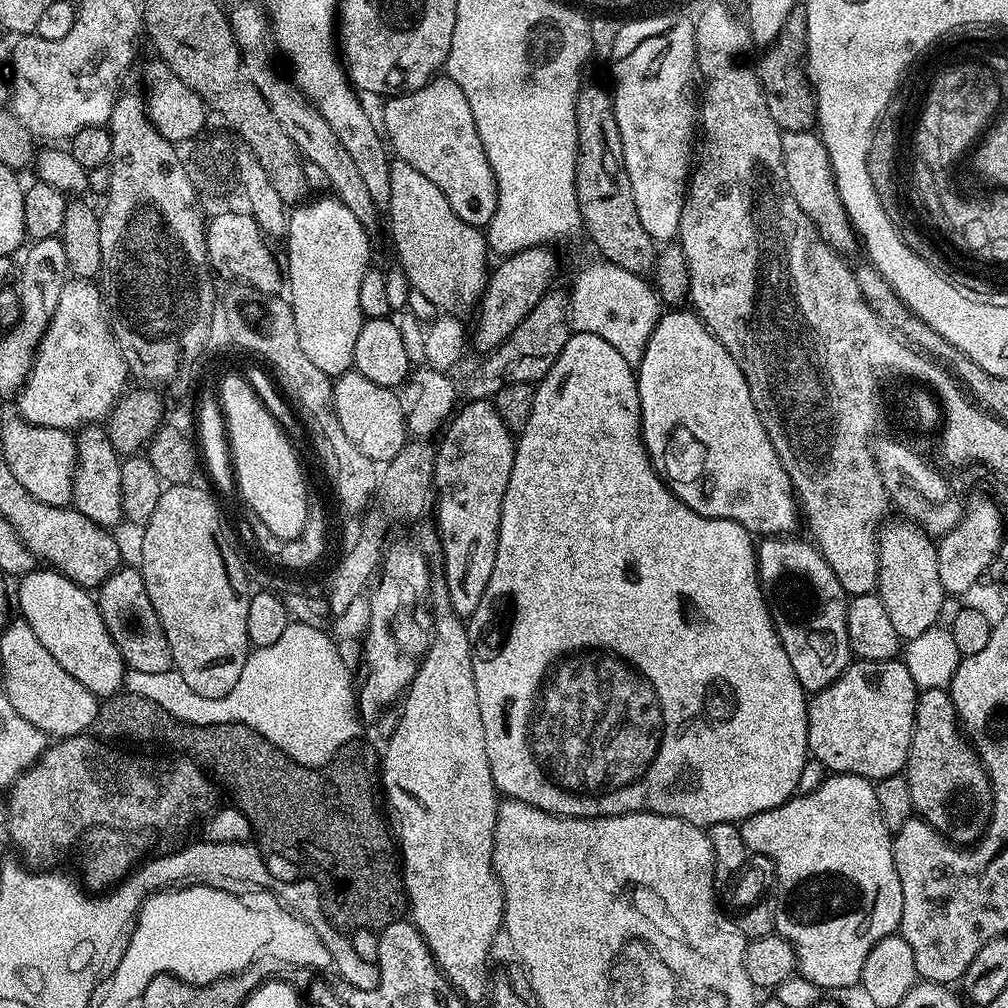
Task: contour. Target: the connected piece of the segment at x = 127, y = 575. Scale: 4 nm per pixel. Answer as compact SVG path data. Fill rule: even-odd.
M121 566L111 572L100 583L94 599L114 646L118 646L118 654L122 654L125 669L138 670L139 673L161 673L173 669L166 630L162 630L158 610L154 610L154 602L150 602L150 594L146 594L146 582L139 567Z

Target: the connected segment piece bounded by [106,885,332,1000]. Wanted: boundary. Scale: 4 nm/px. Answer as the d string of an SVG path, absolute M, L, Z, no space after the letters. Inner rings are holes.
M189 885L183 888L165 890L162 892L153 893L149 895L143 906L140 908L140 915L136 917L136 928L132 932L130 942L126 946L126 950L122 954L122 960L118 962L118 966L112 971L116 980L112 977L107 977L106 982L109 984L116 984L116 996L120 996L120 992L124 992L124 1000L128 1000L128 996L141 996L146 990L147 984L156 975L164 974L164 966L184 966L184 983L186 984L210 984L218 979L222 979L226 976L234 976L246 969L258 955L267 951L268 946L272 942L282 942L284 950L282 950L282 957L295 967L302 968L326 968L329 969L332 965L332 959L330 958L330 952L326 948L326 944L318 938L317 932L310 927L303 919L297 916L296 913L292 912L291 909L287 909L277 899L275 895L265 889L248 890L248 893L240 897L236 896L232 892L226 891L226 888L215 886L215 885Z

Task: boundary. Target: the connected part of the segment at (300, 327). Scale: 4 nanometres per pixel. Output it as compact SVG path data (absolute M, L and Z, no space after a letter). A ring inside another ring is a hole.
M327 195L298 203L291 209L286 237L286 292L288 288L294 326L298 330L298 346L302 346L306 358L310 358L310 362L314 362L318 370L335 378L353 367L354 342L358 342L360 328L366 319L358 302L358 289L362 287L362 278L373 260L372 244L368 241L369 229L364 228L362 222L358 222L358 218L354 218L354 214L350 214L348 207L337 200L335 195Z

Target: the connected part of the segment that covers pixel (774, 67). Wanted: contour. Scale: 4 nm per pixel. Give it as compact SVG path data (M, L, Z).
M798 6L790 10L786 26L782 26L775 42L763 49L764 57L760 64L755 65L756 77L766 98L766 110L770 110L770 118L774 118L776 125L784 132L806 132L816 123L816 95L812 93L812 85L802 63L807 51L806 10Z

